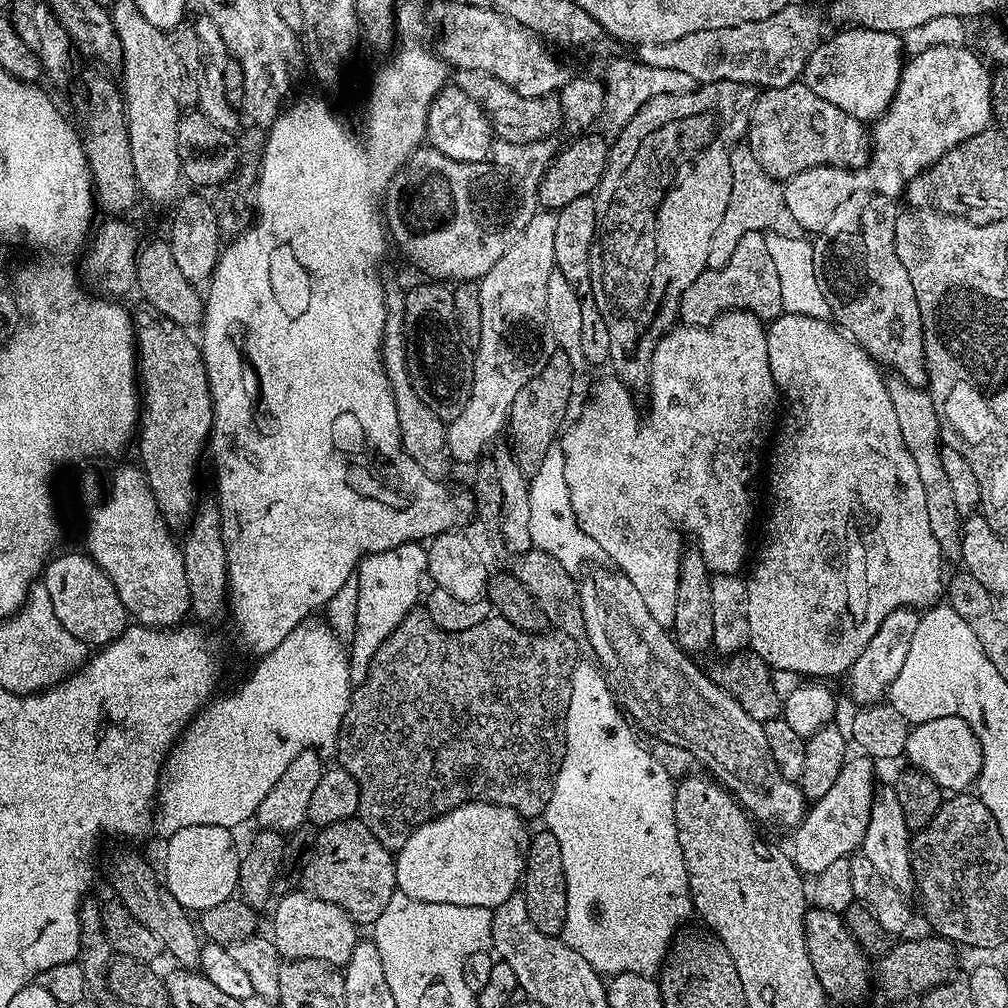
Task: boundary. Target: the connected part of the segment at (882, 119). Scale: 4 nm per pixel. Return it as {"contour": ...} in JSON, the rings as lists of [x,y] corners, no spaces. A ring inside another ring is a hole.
{"contour":[[[936,45],[908,61],[890,106],[875,121],[876,129],[871,129],[872,157],[865,168],[831,168],[827,164],[783,181],[783,202],[805,233],[823,233],[830,217],[859,192],[899,197],[915,176],[993,123],[992,72],[968,46]]]}

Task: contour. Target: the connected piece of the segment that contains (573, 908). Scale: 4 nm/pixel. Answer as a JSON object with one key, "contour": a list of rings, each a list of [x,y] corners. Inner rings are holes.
{"contour":[[[577,663],[576,669],[572,671],[570,706],[566,714],[564,757],[554,782],[554,794],[550,794],[550,802],[542,817],[543,823],[548,823],[545,824],[547,831],[552,832],[554,838],[558,838],[558,846],[562,846],[562,866],[566,869],[566,922],[562,939],[565,944],[578,950],[578,954],[582,954],[582,958],[590,962],[595,972],[605,977],[617,976],[619,972],[637,972],[646,976],[655,973],[663,965],[670,951],[670,945],[677,939],[676,928],[682,927],[688,919],[693,919],[694,916],[692,889],[688,887],[688,871],[682,854],[682,846],[678,842],[678,826],[674,818],[676,784],[673,776],[666,774],[666,770],[658,766],[658,762],[649,754],[647,747],[636,741],[636,736],[632,733],[633,725],[626,719],[621,705],[608,686],[603,671],[595,663],[592,664]]]}

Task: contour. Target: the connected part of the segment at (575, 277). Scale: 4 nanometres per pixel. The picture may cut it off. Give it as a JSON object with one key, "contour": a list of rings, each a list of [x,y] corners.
{"contour":[[[591,195],[576,198],[572,202],[568,202],[566,206],[562,206],[556,212],[556,221],[558,226],[554,229],[554,258],[556,259],[554,268],[561,271],[566,278],[569,279],[576,292],[581,297],[581,312],[582,312],[582,354],[585,361],[589,365],[605,363],[610,354],[610,330],[606,330],[606,322],[604,316],[598,314],[598,306],[591,296],[592,287],[588,279],[590,278],[590,246],[596,237],[596,202]]]}

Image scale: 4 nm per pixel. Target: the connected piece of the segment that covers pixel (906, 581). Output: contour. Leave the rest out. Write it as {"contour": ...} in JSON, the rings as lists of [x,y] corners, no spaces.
{"contour":[[[784,312],[767,325],[766,331],[770,374],[783,399],[784,396],[788,399],[788,413],[784,416],[780,437],[777,438],[776,445],[772,448],[772,457],[768,460],[768,492],[772,495],[772,509],[768,512],[764,541],[760,544],[760,553],[756,556],[752,573],[746,576],[750,602],[748,643],[751,651],[756,652],[758,658],[765,660],[773,670],[794,671],[800,678],[843,677],[851,669],[858,654],[866,650],[866,642],[874,638],[886,614],[899,608],[924,610],[941,599],[946,588],[946,572],[940,569],[940,547],[934,538],[934,530],[930,530],[930,517],[926,514],[926,490],[922,490],[918,466],[914,466],[914,458],[910,458],[910,450],[906,450],[906,442],[902,442],[902,430],[894,415],[894,405],[890,403],[888,385],[885,377],[880,377],[881,369],[877,362],[855,340],[828,320]]]}

